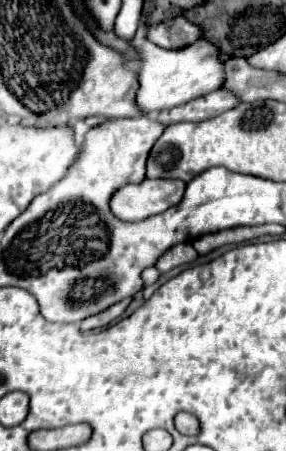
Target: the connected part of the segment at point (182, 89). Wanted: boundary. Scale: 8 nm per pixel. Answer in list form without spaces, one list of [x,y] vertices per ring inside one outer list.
[[[140,21],[139,28],[131,41],[135,52],[139,54],[139,62],[141,62],[141,68],[137,70],[139,88],[135,92],[135,104],[145,116],[155,116],[173,106],[187,104],[189,100],[205,96],[221,86],[223,62],[217,56],[219,54],[217,46],[199,38],[197,42],[193,42],[185,48],[167,50],[147,39],[148,28],[143,21]]]

